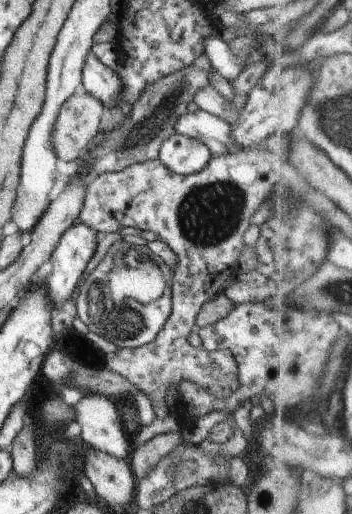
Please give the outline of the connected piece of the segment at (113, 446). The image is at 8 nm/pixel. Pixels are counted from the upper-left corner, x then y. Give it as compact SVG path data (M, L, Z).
M87 393L74 404L73 410L79 426L79 442L129 461L130 445L115 402L101 394Z

